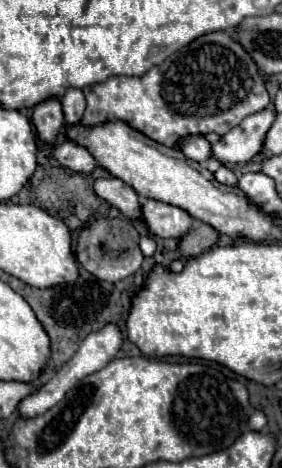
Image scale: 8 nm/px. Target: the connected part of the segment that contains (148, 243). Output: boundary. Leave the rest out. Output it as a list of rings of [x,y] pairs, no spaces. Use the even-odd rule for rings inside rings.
[[[142,235],[139,246],[144,257],[151,257],[156,251],[156,241],[151,235]]]

